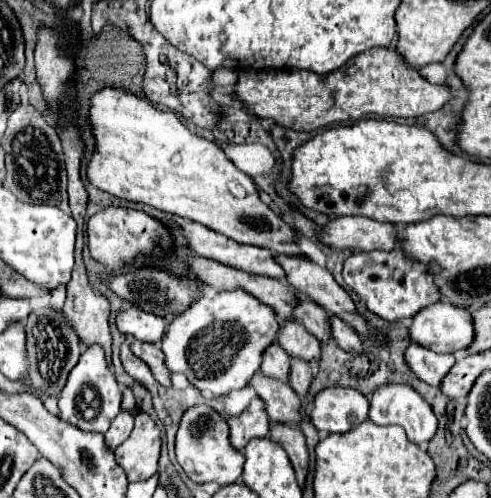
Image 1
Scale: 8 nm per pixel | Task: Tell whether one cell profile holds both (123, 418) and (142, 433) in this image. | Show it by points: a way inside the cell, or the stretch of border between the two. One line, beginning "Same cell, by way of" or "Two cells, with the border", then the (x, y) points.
Two cells, with the border (114, 452), (130, 436), (130, 433), (134, 428), (134, 414)

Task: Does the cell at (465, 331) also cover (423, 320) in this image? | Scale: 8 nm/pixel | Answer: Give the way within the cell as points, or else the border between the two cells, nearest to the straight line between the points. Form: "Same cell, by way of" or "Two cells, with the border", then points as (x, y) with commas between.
Same cell, by way of (441, 314)

